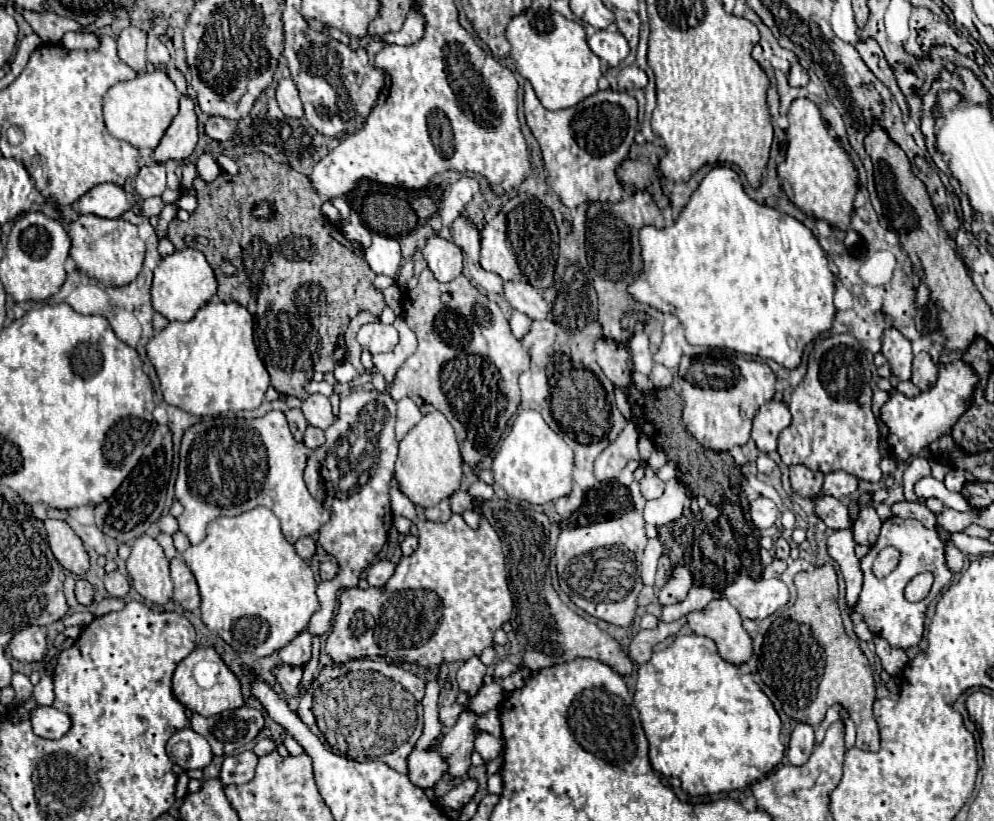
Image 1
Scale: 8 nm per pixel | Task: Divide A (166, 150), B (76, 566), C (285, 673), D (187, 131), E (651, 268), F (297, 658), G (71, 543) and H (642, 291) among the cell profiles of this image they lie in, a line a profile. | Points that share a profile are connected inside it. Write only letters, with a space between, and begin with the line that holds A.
A D
B G
C
E H
F

